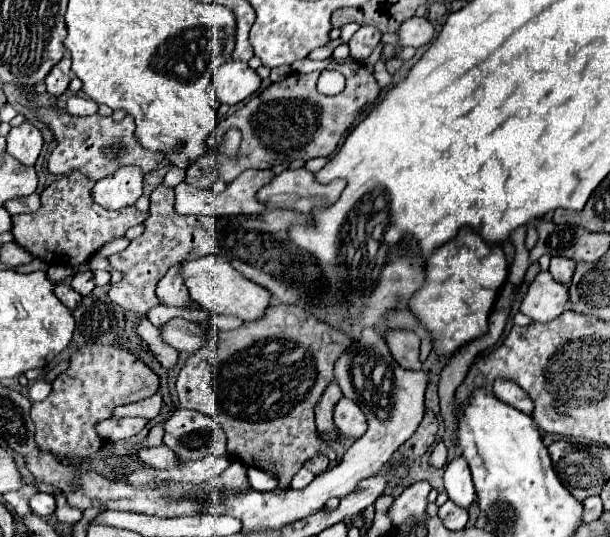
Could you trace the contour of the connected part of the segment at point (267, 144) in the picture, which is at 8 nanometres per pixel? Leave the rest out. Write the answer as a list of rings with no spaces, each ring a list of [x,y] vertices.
[[[330,60],[328,70],[338,70],[346,76],[346,88],[336,96],[322,96],[316,90],[316,80],[320,72],[300,74],[292,72],[282,82],[274,82],[266,88],[266,92],[250,98],[240,110],[236,110],[226,120],[218,122],[210,138],[206,140],[208,148],[214,148],[218,144],[218,134],[224,134],[230,126],[236,126],[242,132],[242,144],[236,158],[218,158],[218,162],[212,162],[212,154],[198,158],[188,170],[186,170],[186,182],[198,188],[210,188],[214,180],[232,182],[238,174],[242,174],[248,168],[264,170],[274,164],[284,164],[290,160],[310,160],[316,156],[330,156],[336,152],[338,142],[342,134],[352,126],[352,122],[360,116],[360,112],[370,108],[374,100],[380,94],[380,86],[374,80],[374,74],[368,70],[366,64],[348,60],[348,62],[336,62]]]

